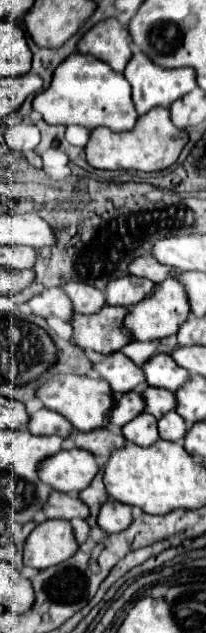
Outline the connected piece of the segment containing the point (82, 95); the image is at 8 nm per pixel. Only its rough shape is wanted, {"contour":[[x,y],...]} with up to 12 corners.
{"contour":[[79,52],[33,98],[47,124],[131,130],[125,76]]}

